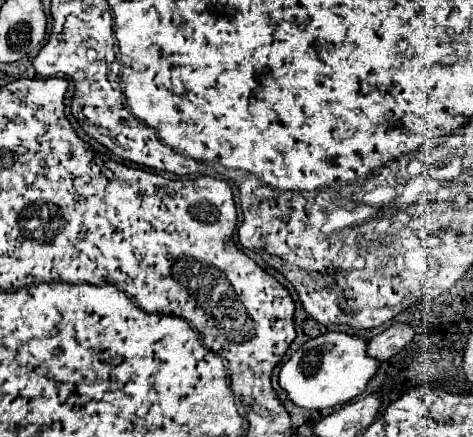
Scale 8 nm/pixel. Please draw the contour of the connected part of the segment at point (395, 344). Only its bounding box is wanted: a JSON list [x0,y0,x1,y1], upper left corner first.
[368,322,416,362]

